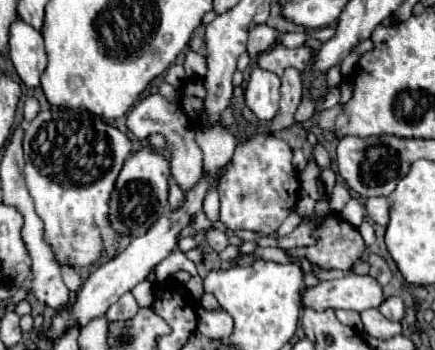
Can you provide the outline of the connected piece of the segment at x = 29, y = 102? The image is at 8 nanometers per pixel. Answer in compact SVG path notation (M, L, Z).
M29 96L29 98L25 98L25 108L23 108L23 116L25 116L25 124L27 122L31 122L37 114L39 114L39 102L37 102L37 98L33 98L33 96Z

